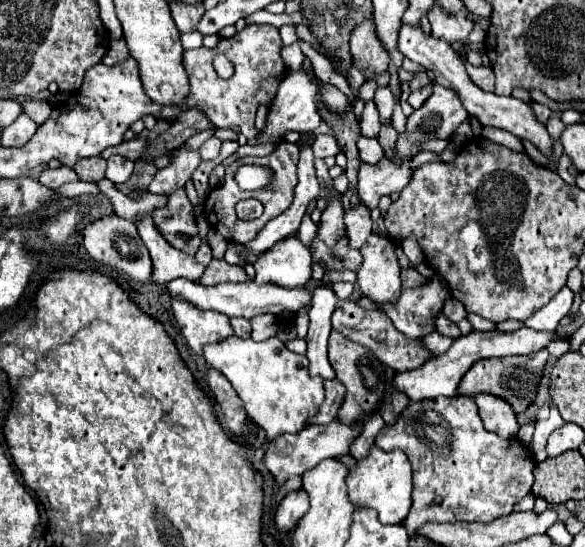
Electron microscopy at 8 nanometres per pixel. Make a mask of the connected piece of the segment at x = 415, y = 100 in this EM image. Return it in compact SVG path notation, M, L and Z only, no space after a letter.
M433 83L421 88L420 90L414 91L410 94L408 98L408 103L414 108L420 108L422 104L429 98L432 94Z

